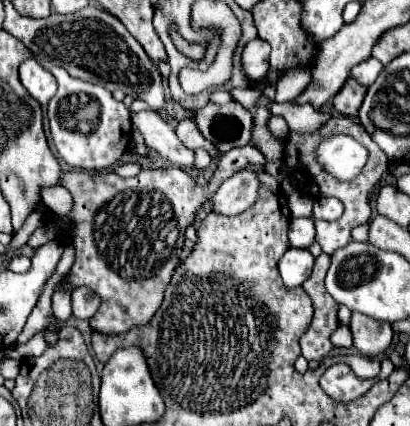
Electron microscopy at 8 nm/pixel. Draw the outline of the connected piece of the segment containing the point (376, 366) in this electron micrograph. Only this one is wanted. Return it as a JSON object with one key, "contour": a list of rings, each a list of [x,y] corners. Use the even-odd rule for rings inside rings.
{"contour":[[[345,354],[343,356],[332,358],[334,363],[345,362],[353,368],[353,373],[361,379],[376,378],[380,372],[380,361],[375,359],[369,359],[365,356],[351,356],[351,354]]]}

